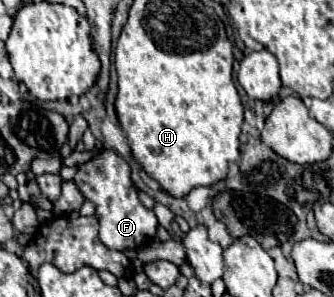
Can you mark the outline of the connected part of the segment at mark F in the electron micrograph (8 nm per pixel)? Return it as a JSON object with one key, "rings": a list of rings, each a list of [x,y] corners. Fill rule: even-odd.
{"rings":[[[103,149],[99,155],[95,155],[91,161],[83,163],[77,169],[75,183],[85,195],[85,199],[93,201],[97,207],[95,217],[99,219],[99,239],[109,247],[109,249],[137,249],[145,241],[153,239],[157,233],[157,217],[151,209],[147,209],[139,195],[137,189],[131,181],[131,169],[123,157],[119,157],[113,149]]]}

